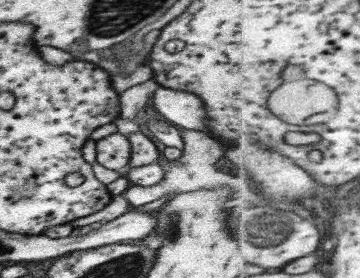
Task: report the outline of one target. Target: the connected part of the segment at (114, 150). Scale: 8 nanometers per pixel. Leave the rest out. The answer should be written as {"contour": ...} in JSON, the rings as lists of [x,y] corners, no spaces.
{"contour":[[[117,132],[95,141],[96,163],[109,170],[124,171],[130,157],[130,144]]]}

